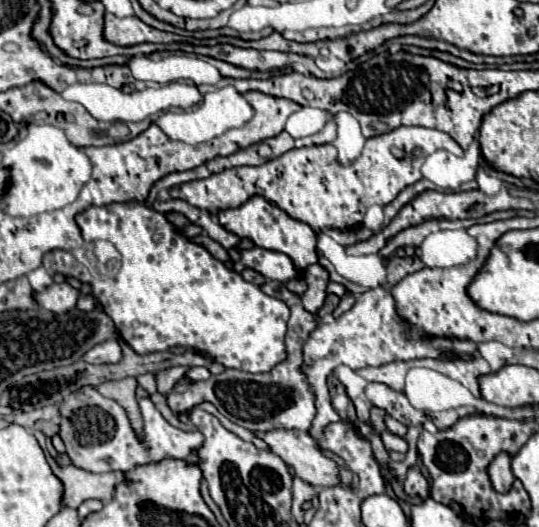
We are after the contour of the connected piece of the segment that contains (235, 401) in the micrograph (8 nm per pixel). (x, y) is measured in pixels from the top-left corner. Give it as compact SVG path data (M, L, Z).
M292 305L286 331L286 359L278 363L274 371L268 371L266 375L250 375L246 371L226 369L224 373L212 375L206 381L190 381L188 377L182 377L166 395L168 407L174 415L182 415L188 413L192 407L208 401L220 411L220 415L250 431L272 431L278 427L308 431L316 407L314 395L308 391L308 381L298 369L302 367L302 343L316 325L318 323L314 321L312 313L308 313L302 305Z

